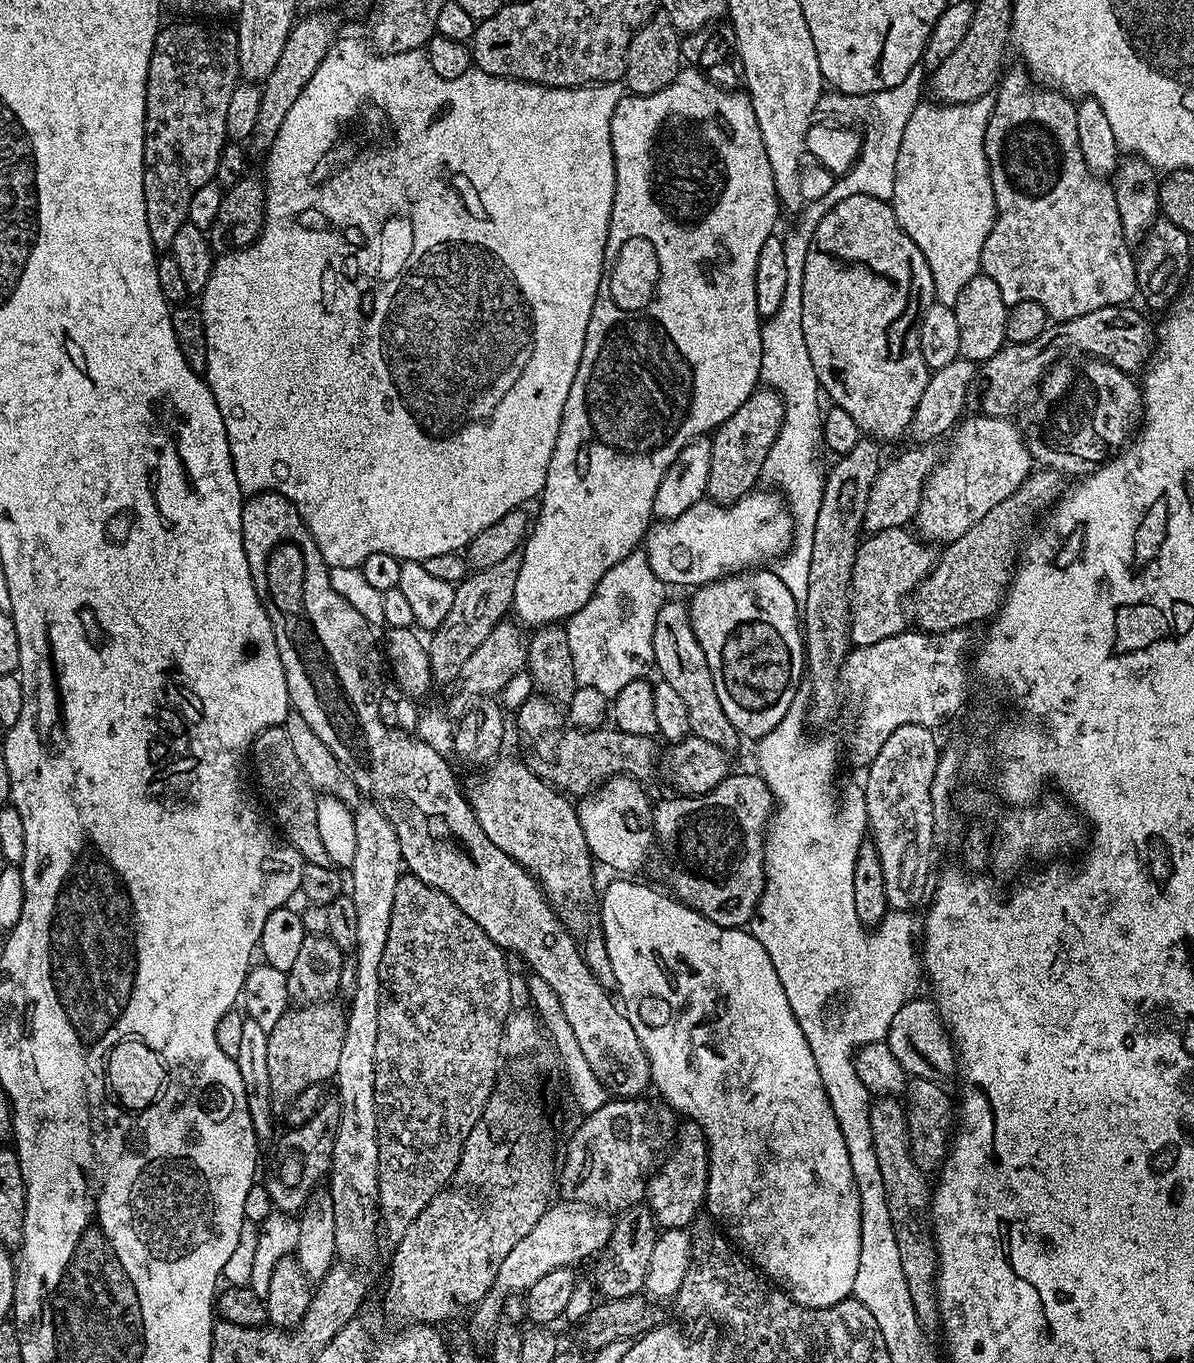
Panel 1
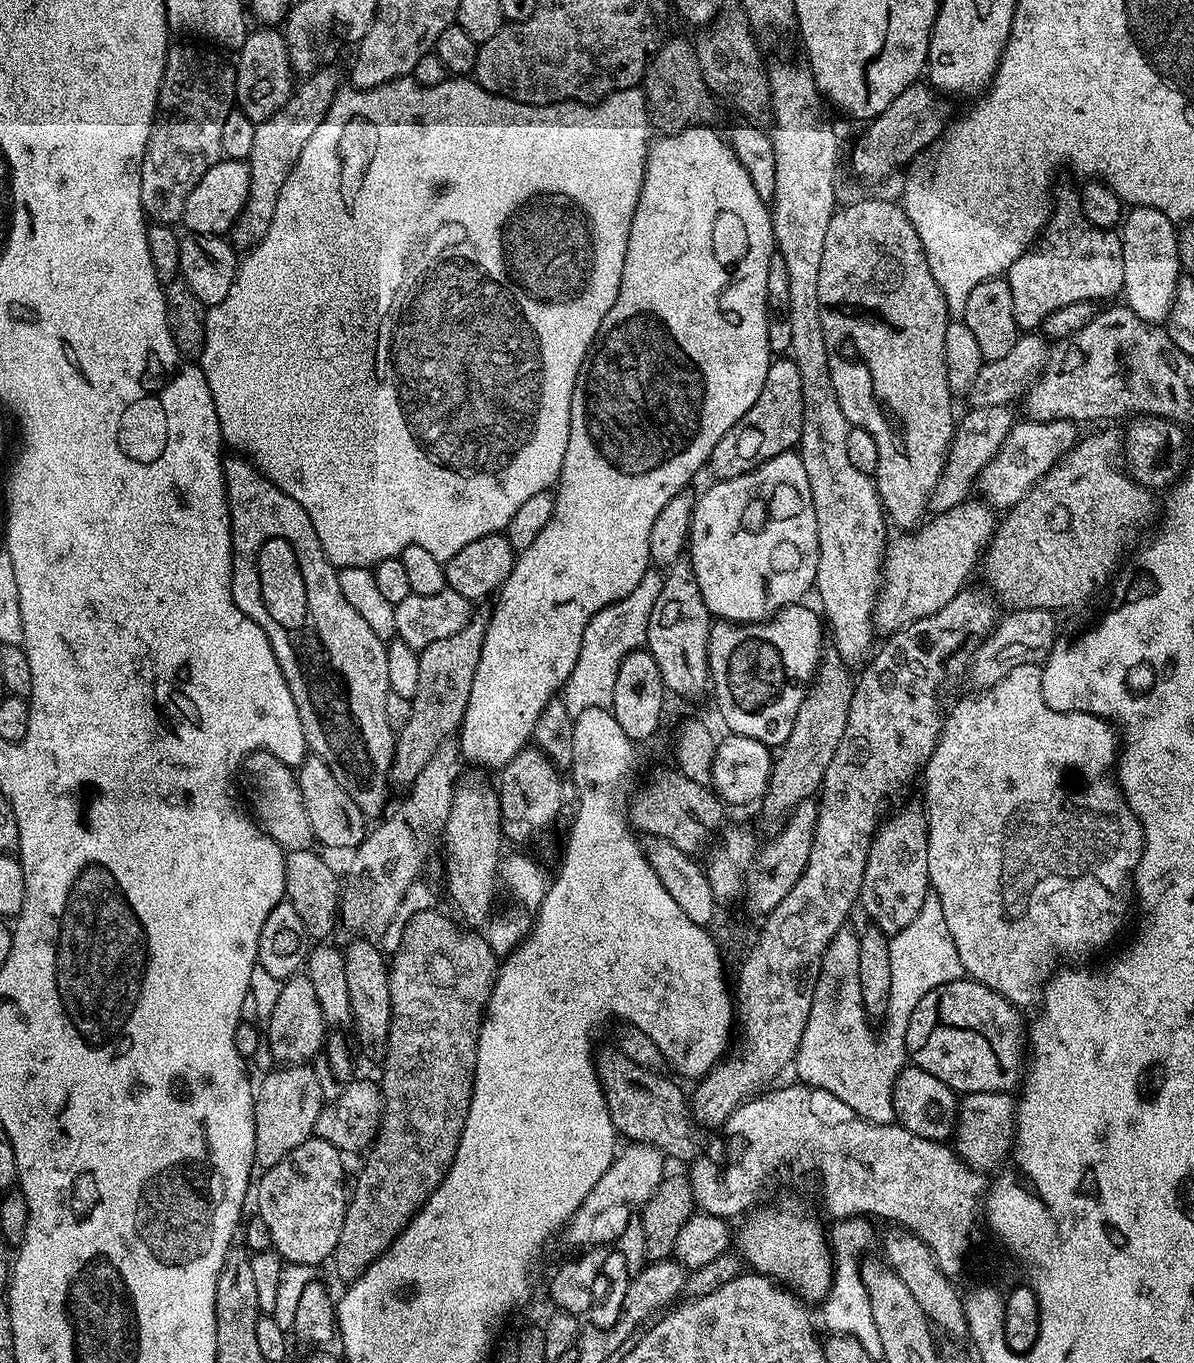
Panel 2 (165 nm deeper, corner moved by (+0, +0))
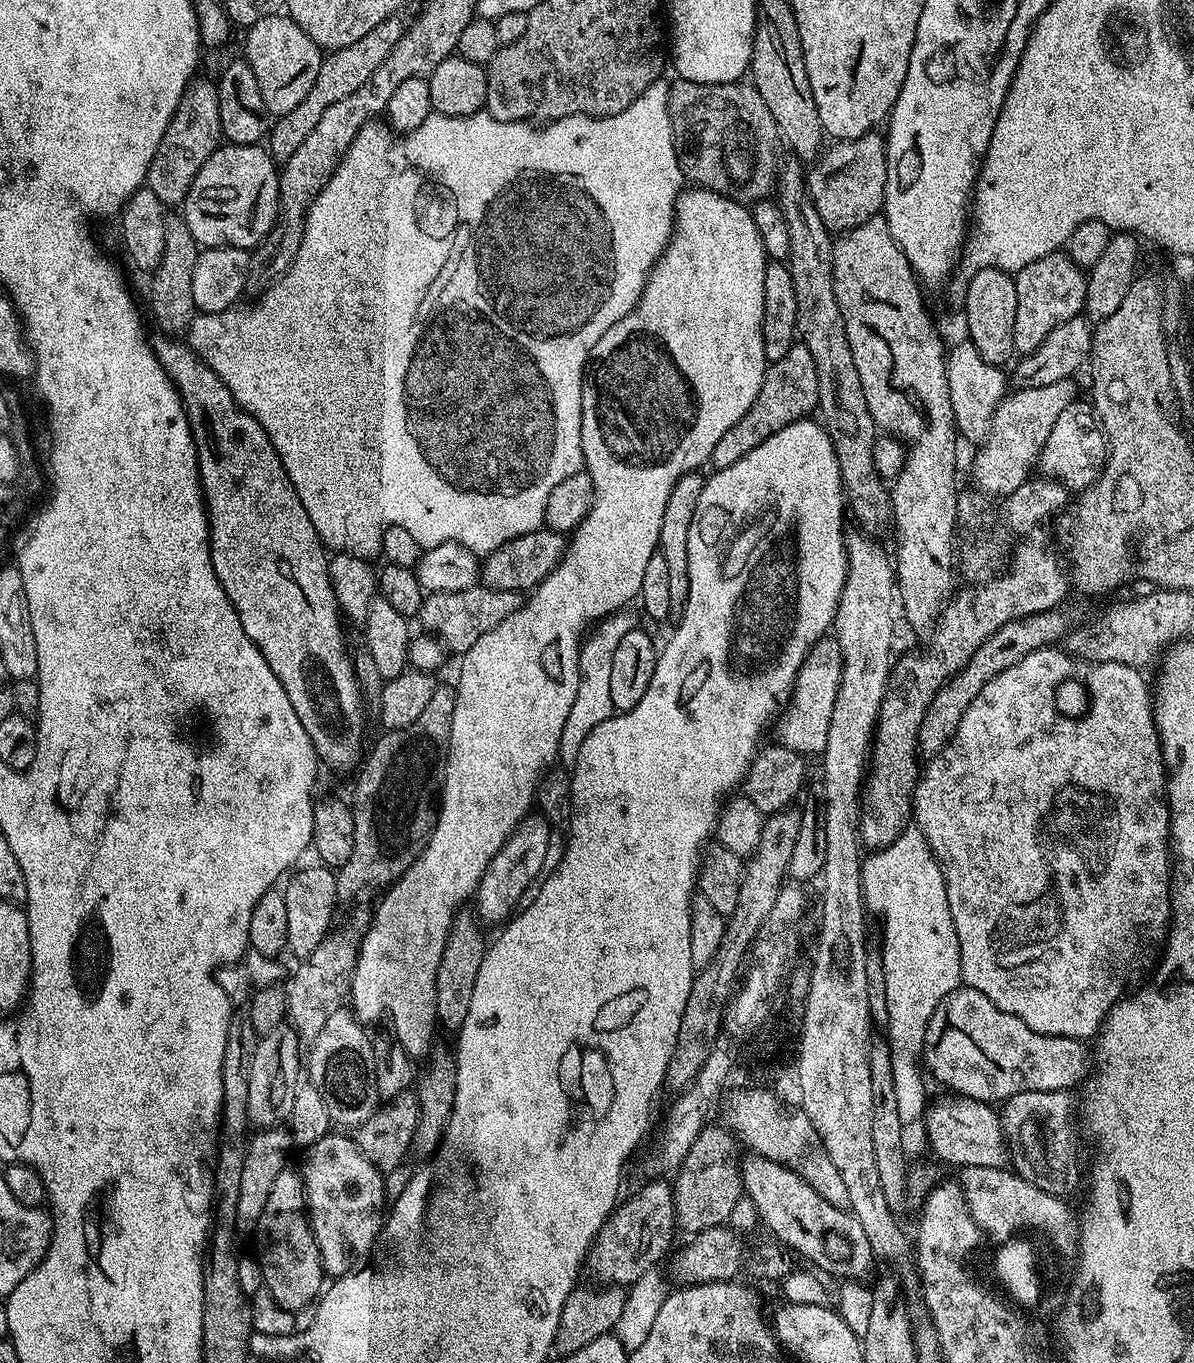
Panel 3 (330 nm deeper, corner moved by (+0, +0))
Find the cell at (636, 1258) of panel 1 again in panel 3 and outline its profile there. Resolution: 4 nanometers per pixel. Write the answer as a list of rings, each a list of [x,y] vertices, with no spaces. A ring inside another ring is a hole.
[[[715,1122],[705,1124],[694,1138],[694,1146],[686,1154],[680,1167],[675,1169],[672,1193],[676,1223],[688,1234],[695,1234],[707,1228],[718,1228],[729,1223],[734,1204],[744,1195],[742,1171],[742,1148],[727,1127]]]

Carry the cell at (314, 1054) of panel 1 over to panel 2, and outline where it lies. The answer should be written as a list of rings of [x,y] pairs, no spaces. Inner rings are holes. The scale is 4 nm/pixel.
[[[290,1064],[269,1071],[254,1092],[254,1146],[256,1164],[261,1169],[277,1164],[290,1150],[308,1140],[316,1131],[316,1118],[325,1103],[315,1067]]]

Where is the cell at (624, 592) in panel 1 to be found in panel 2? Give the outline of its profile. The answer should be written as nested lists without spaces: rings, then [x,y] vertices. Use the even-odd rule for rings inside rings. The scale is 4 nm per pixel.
[[[650,570],[622,598],[613,604],[607,604],[586,626],[586,634],[582,634],[582,650],[578,650],[578,662],[574,670],[570,670],[570,678],[562,689],[562,699],[566,710],[575,718],[582,714],[582,710],[595,708],[611,709],[614,698],[614,682],[618,679],[618,670],[624,659],[632,652],[639,652],[647,645],[650,614],[653,613],[654,604],[659,594],[665,577],[659,571]]]

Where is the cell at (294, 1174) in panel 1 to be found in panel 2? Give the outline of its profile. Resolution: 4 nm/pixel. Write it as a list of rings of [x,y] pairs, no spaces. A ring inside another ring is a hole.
[[[309,1138],[300,1146],[290,1150],[274,1166],[263,1169],[264,1177],[254,1184],[255,1211],[266,1222],[266,1230],[270,1230],[272,1248],[281,1256],[281,1261],[289,1264],[313,1266],[331,1257],[338,1246],[338,1234],[342,1234],[344,1211],[348,1208],[349,1193],[344,1192],[344,1160],[339,1148],[326,1140]]]

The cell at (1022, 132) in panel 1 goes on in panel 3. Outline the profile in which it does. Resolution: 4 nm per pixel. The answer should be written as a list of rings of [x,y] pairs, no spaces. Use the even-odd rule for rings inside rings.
[[[1063,251],[1030,262],[1030,266],[1015,273],[1014,279],[1018,290],[1018,314],[1014,318],[1014,349],[1017,353],[1038,350],[1038,346],[1046,342],[1050,330],[1083,313],[1088,281],[1082,269]]]

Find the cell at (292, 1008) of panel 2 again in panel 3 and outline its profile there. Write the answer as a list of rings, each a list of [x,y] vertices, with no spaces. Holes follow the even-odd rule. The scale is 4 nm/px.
[[[288,1022],[280,1024],[278,1030],[270,1030],[270,1034],[257,1039],[254,1058],[250,1066],[250,1106],[248,1107],[248,1119],[257,1129],[275,1128],[289,1119],[291,1108],[294,1106],[294,1094],[297,1085],[302,1080],[302,1050],[300,1054],[300,1047],[302,1047],[300,1035]]]

